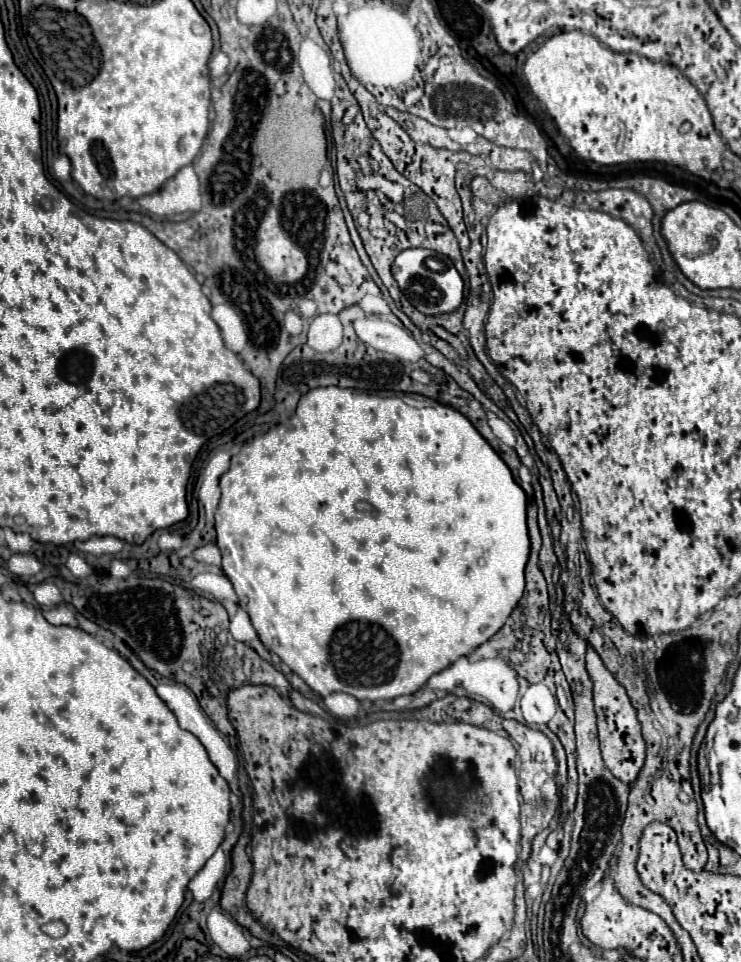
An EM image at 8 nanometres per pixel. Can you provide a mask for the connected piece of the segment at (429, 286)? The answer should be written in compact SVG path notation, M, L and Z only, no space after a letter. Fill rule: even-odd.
M410 248L396 256L392 264L392 276L398 282L404 296L410 300L410 304L420 310L426 316L438 316L438 314L450 314L456 306L462 304L464 298L464 282L454 268L452 260L440 252L426 250L426 248Z

